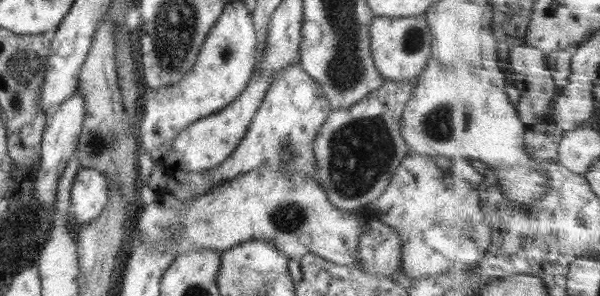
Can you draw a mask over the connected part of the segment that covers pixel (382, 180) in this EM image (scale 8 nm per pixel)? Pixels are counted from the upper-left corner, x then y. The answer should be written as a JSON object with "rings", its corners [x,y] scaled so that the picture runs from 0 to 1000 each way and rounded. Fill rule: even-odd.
{"rings":[[[640,267],[638,284],[627,307],[618,307],[602,341],[585,365],[552,372],[535,439],[522,476],[522,507],[527,534],[527,591],[530,622],[545,652],[555,696],[583,716],[592,716],[622,679],[645,635],[652,598],[667,557],[673,527],[685,500],[677,490],[667,449],[667,405],[677,345],[683,334],[692,277],[648,274]]]}

